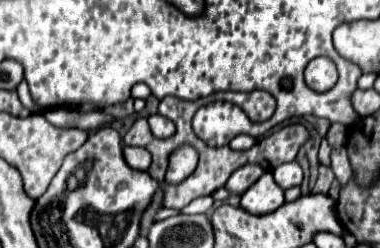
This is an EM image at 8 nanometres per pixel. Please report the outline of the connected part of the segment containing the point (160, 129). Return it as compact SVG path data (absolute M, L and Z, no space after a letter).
M152 114L148 118L148 124L150 124L150 130L152 130L152 134L156 138L170 138L174 134L174 130L176 130L174 124L168 118L160 116L160 114Z

